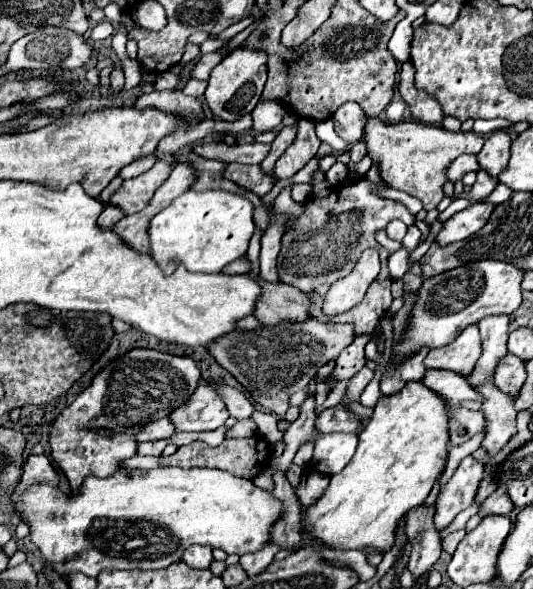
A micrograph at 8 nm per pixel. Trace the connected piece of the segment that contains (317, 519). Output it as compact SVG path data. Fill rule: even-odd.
M408 383L396 395L382 395L374 407L374 415L368 421L366 429L358 435L358 449L352 457L352 463L330 479L328 489L312 505L304 507L304 517L300 531L310 533L312 537L326 543L330 549L376 549L382 555L388 553L394 545L394 531L398 521L414 507L422 505L438 479L446 463L446 445L448 445L448 407L442 397L432 393L424 383Z

